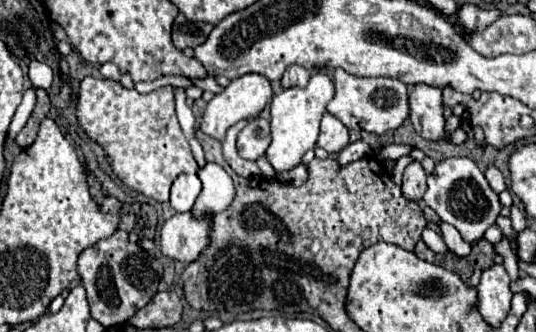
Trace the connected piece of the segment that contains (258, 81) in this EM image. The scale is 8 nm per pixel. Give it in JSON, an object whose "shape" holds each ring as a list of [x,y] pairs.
{"shape":[[[249,73],[249,75],[243,75],[243,77],[237,77],[229,83],[229,87],[223,89],[223,93],[215,95],[209,103],[207,103],[207,109],[205,109],[205,115],[201,119],[201,131],[211,135],[213,139],[219,139],[223,141],[225,139],[225,131],[229,127],[233,127],[235,123],[243,121],[243,119],[253,119],[257,117],[265,105],[271,101],[273,97],[273,91],[271,91],[271,85],[269,85],[269,79],[265,79],[263,75],[257,75],[257,73]]]}

